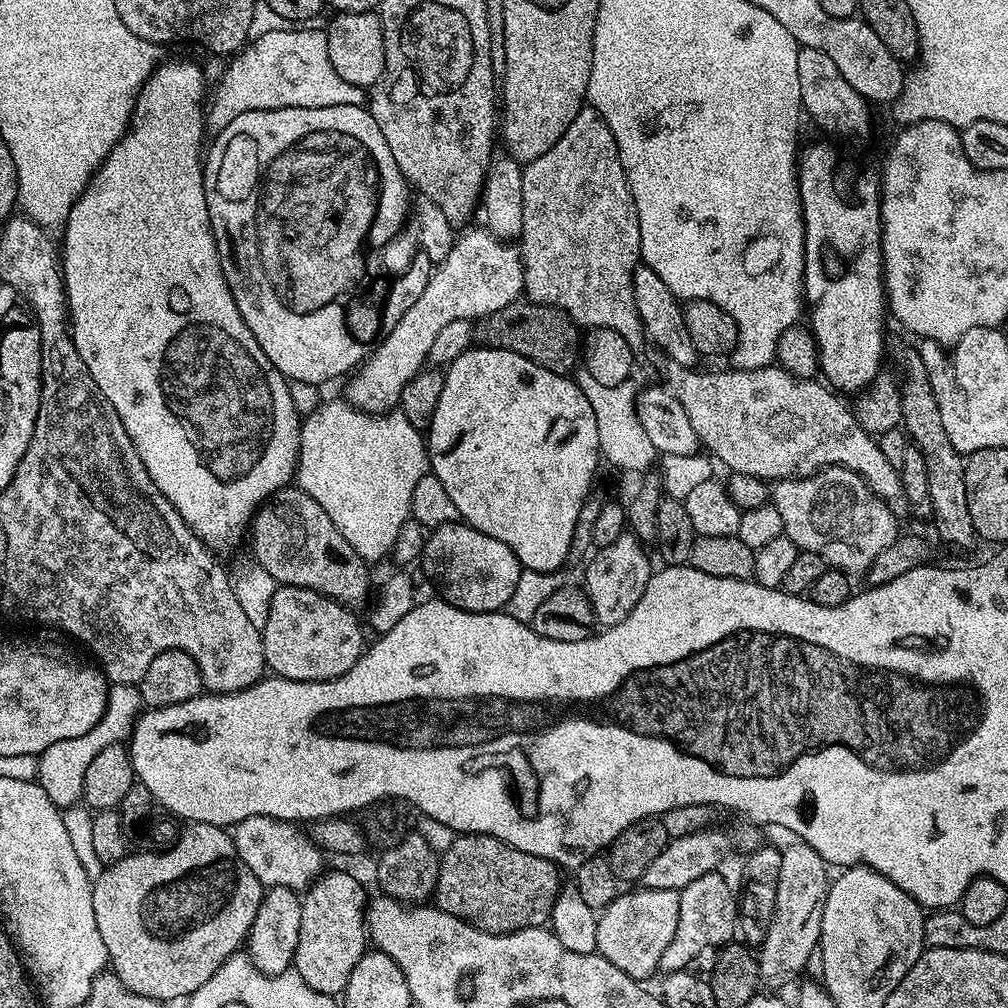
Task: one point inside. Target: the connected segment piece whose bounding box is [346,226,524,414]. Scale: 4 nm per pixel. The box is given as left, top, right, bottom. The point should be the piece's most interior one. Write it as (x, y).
(482, 274)

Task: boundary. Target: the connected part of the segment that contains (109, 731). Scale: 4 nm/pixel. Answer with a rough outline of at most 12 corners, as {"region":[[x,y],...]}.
{"region":[[112,684],[103,718],[40,753],[38,782],[63,810],[79,805],[86,766],[127,741],[139,687]]}

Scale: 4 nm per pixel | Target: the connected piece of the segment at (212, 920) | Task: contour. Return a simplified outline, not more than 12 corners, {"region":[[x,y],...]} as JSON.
{"region":[[192,822],[92,881],[111,971],[180,1002],[241,951],[265,891]]}

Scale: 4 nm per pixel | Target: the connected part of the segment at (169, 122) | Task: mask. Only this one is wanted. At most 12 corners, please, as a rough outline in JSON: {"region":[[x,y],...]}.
{"region":[[154,69],[63,225],[74,346],[203,544],[302,416],[222,274],[205,69]]}

